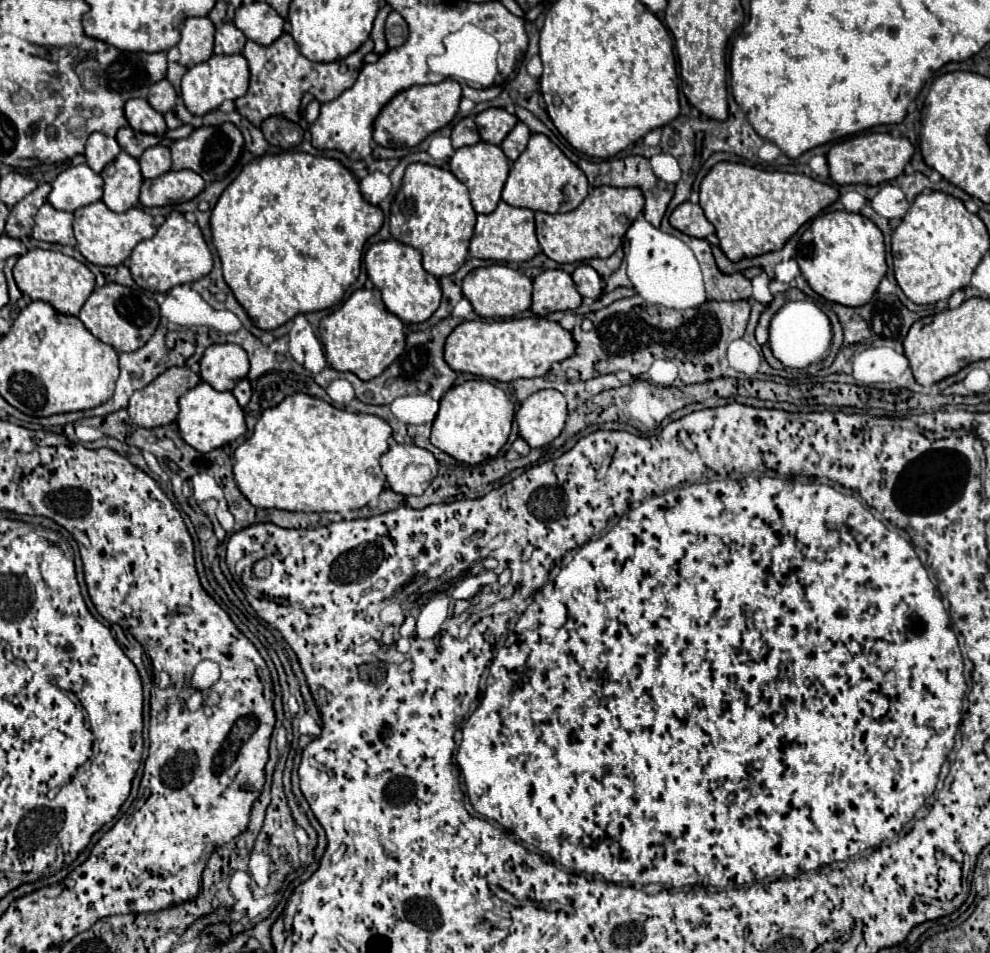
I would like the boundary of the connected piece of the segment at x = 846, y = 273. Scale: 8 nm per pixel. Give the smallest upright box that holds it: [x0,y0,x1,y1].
[797,213,887,307]

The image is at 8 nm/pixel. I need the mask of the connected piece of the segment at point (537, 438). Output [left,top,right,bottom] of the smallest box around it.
[515,389,567,447]

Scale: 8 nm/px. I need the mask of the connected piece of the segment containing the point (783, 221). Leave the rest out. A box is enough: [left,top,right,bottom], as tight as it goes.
[699,163,839,261]

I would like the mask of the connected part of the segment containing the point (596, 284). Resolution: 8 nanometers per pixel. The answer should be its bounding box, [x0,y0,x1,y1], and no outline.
[571,265,603,299]

